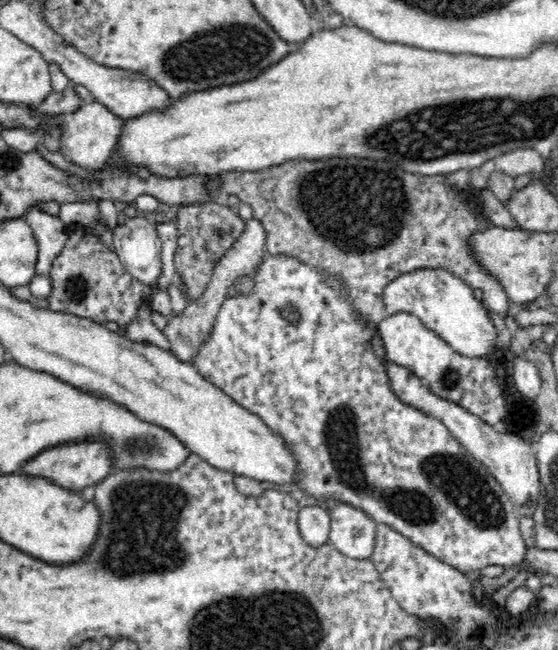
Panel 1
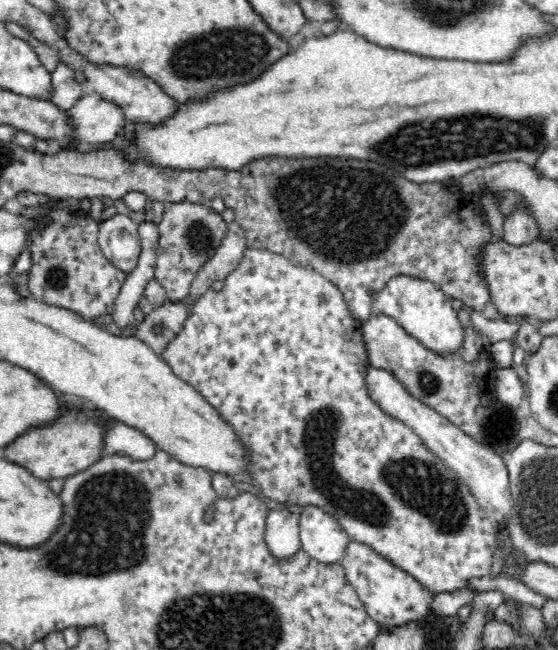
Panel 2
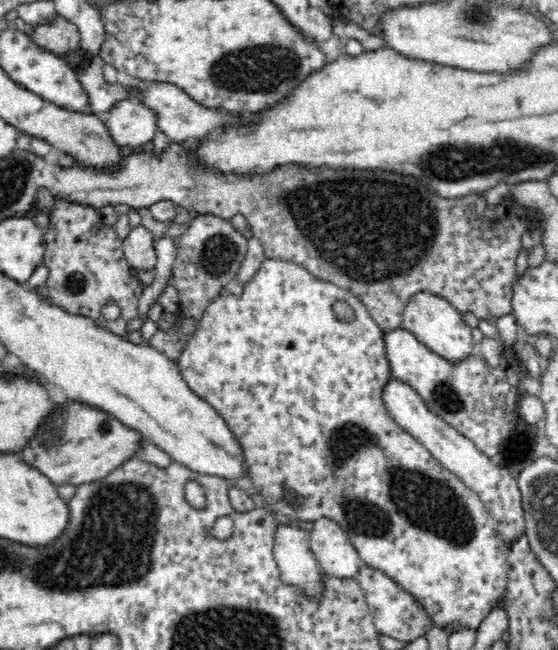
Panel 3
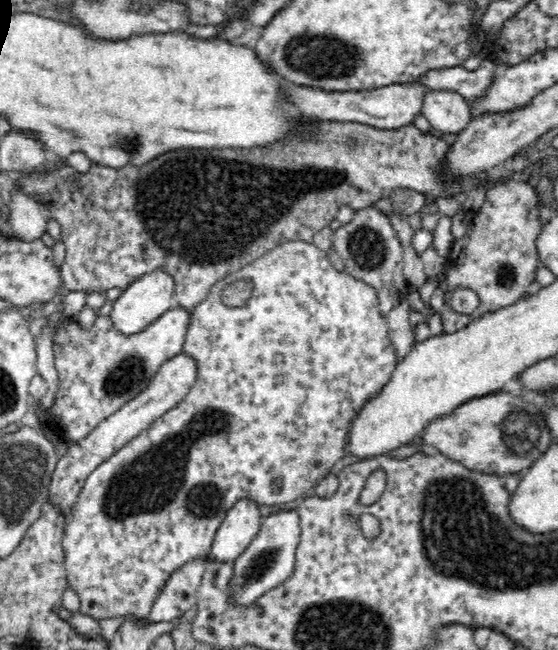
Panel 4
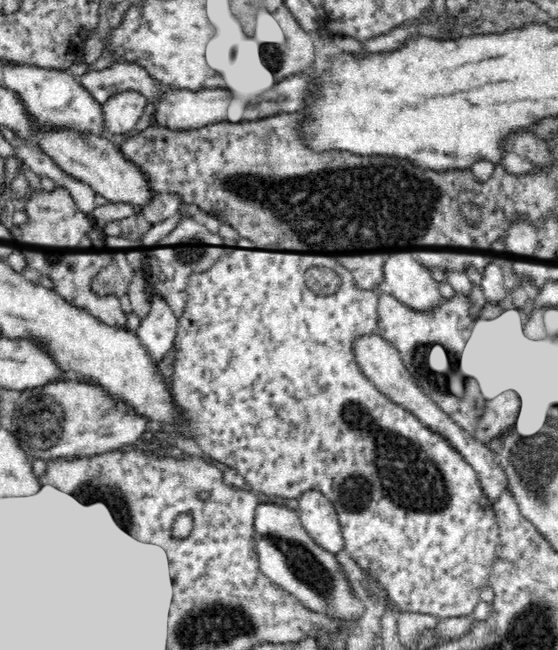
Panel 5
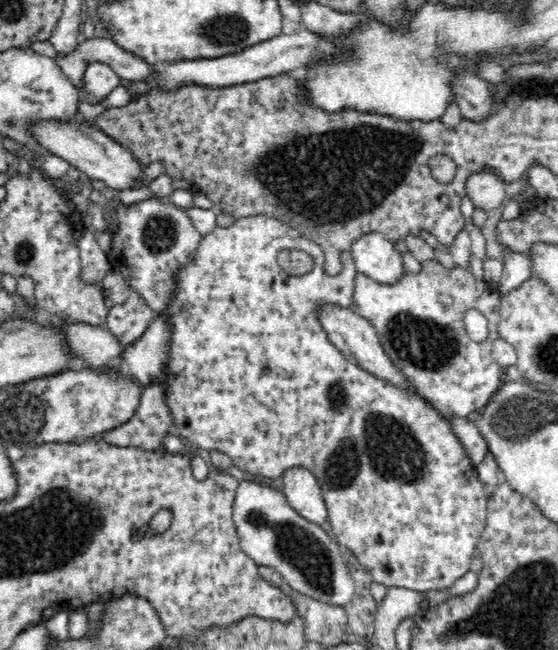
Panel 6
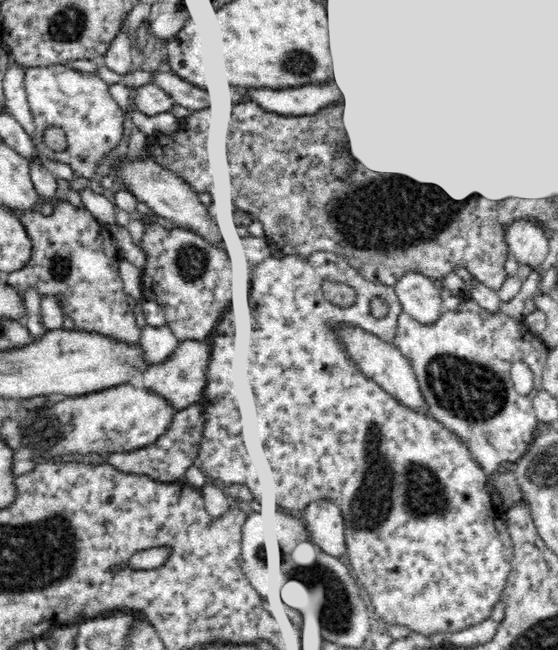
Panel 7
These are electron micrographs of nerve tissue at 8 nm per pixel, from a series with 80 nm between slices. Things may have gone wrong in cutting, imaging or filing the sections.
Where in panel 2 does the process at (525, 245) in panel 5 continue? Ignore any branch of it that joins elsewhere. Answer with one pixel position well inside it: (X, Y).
(546, 200)

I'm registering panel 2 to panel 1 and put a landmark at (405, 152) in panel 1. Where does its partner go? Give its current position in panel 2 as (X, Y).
(392, 160)

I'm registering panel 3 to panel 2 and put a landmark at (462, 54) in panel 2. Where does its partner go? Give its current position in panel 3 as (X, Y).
(487, 74)

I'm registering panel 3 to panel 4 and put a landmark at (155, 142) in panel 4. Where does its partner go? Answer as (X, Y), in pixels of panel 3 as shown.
(429, 161)

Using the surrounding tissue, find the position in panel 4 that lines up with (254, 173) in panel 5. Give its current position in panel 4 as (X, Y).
(306, 167)

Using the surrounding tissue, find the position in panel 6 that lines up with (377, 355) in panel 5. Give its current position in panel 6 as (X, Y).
(354, 336)

